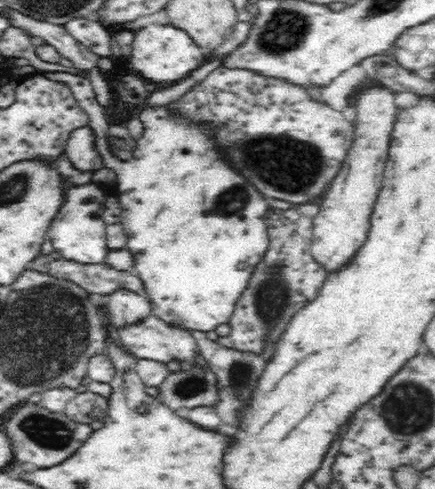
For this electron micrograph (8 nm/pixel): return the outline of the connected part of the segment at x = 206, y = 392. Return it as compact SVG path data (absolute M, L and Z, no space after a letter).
M192 366L188 370L180 369L179 372L169 372L164 382L157 386L158 396L156 399L164 406L168 406L170 410L180 410L180 408L198 408L210 407L216 408L220 402L221 388L218 386L217 374L210 368L204 368L204 366Z

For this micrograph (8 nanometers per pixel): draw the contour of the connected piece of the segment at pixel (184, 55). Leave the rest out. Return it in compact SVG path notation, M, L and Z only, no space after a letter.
M150 24L134 34L130 64L146 78L154 82L172 82L180 80L204 64L204 50L180 28L170 24Z

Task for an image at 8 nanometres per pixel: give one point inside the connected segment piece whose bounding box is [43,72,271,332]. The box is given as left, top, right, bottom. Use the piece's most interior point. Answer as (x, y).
(196, 231)

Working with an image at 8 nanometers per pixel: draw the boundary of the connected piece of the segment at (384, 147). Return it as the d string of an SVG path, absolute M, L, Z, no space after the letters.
M366 88L356 96L356 120L351 145L342 168L332 179L324 195L319 213L313 222L311 251L314 258L328 271L340 268L364 244L369 231L369 220L375 200L382 188L382 176L386 170L390 136L396 124L398 106L396 95L388 88Z

